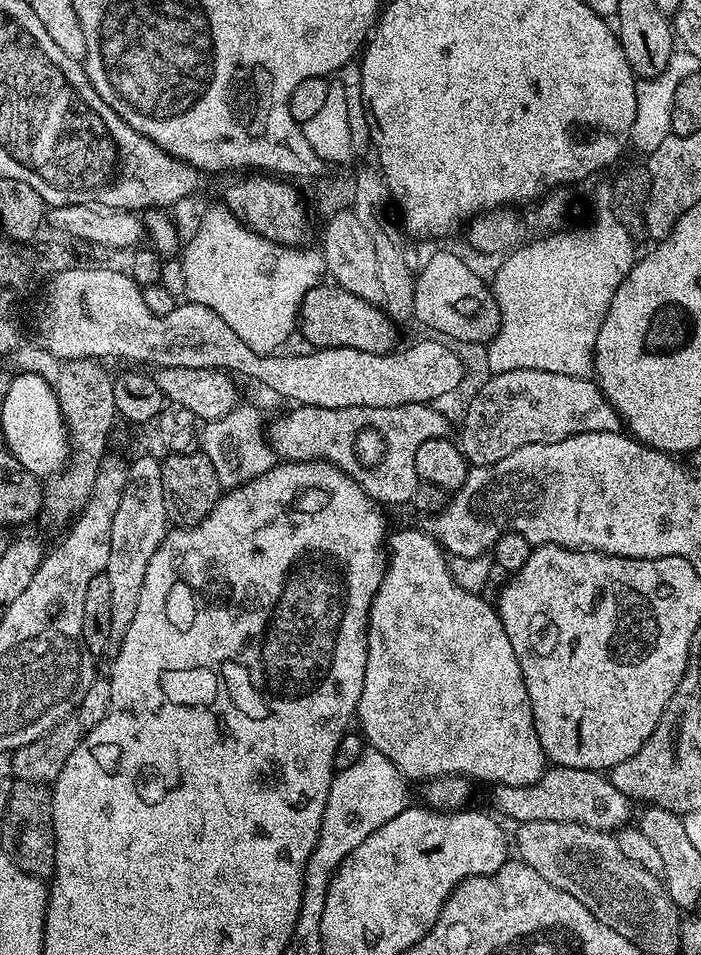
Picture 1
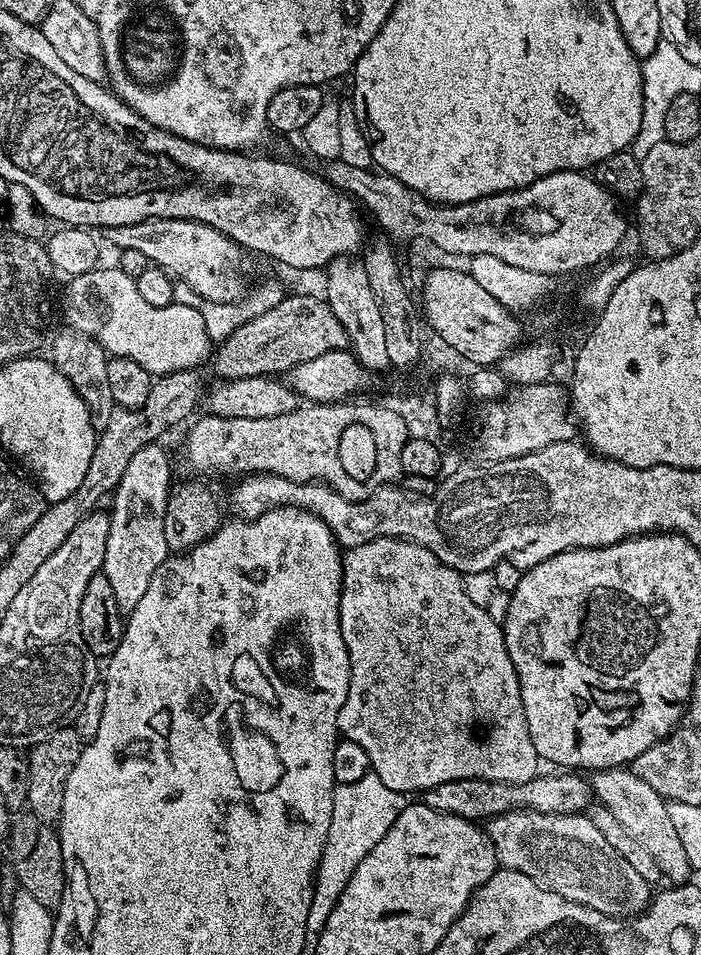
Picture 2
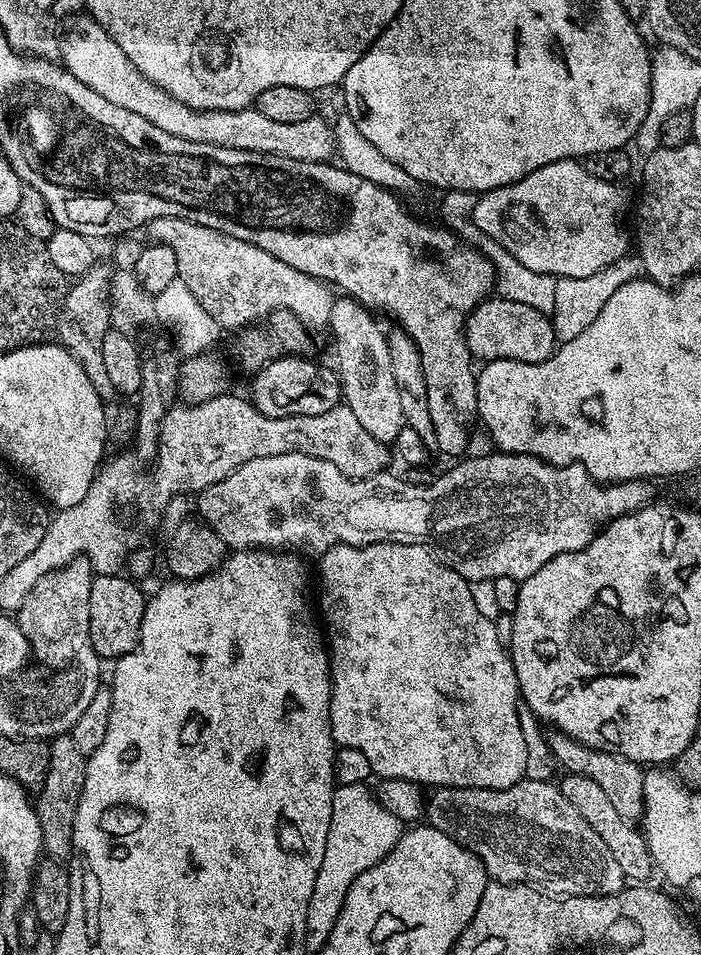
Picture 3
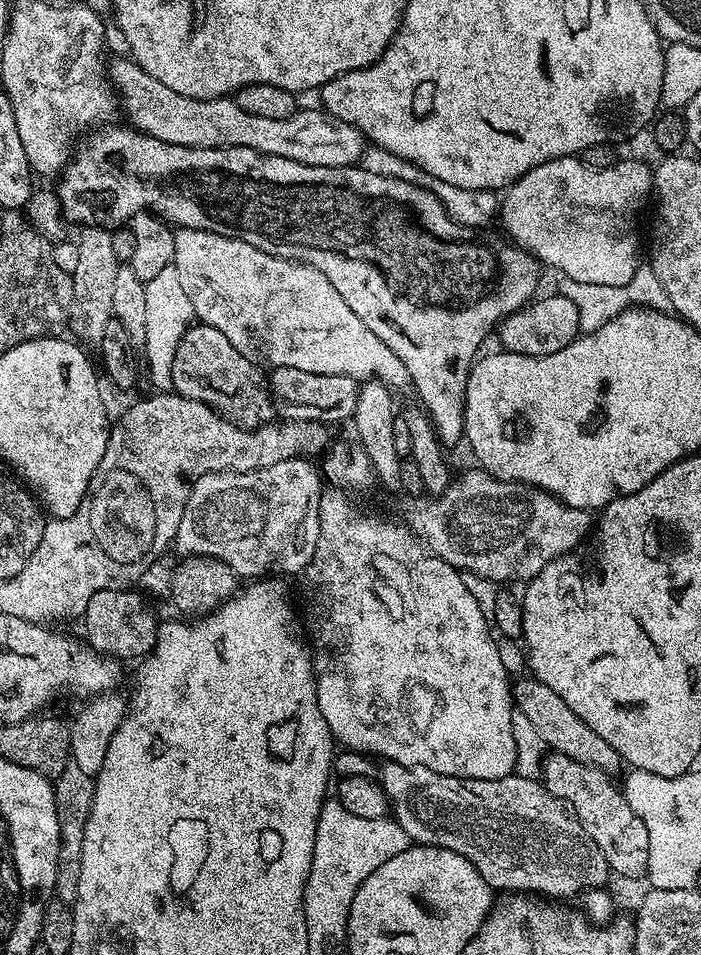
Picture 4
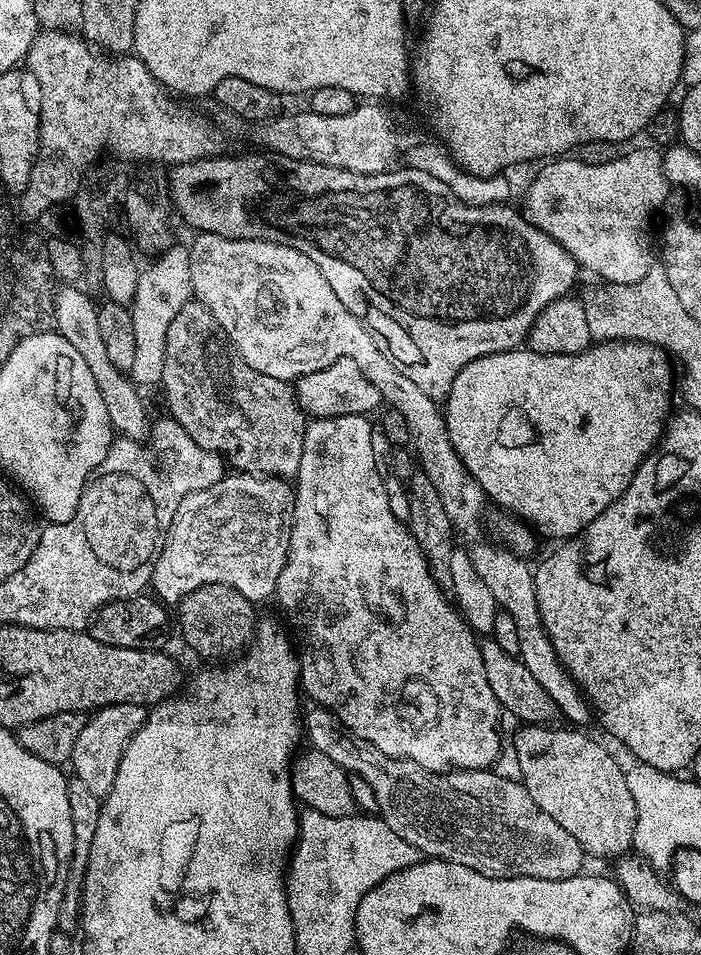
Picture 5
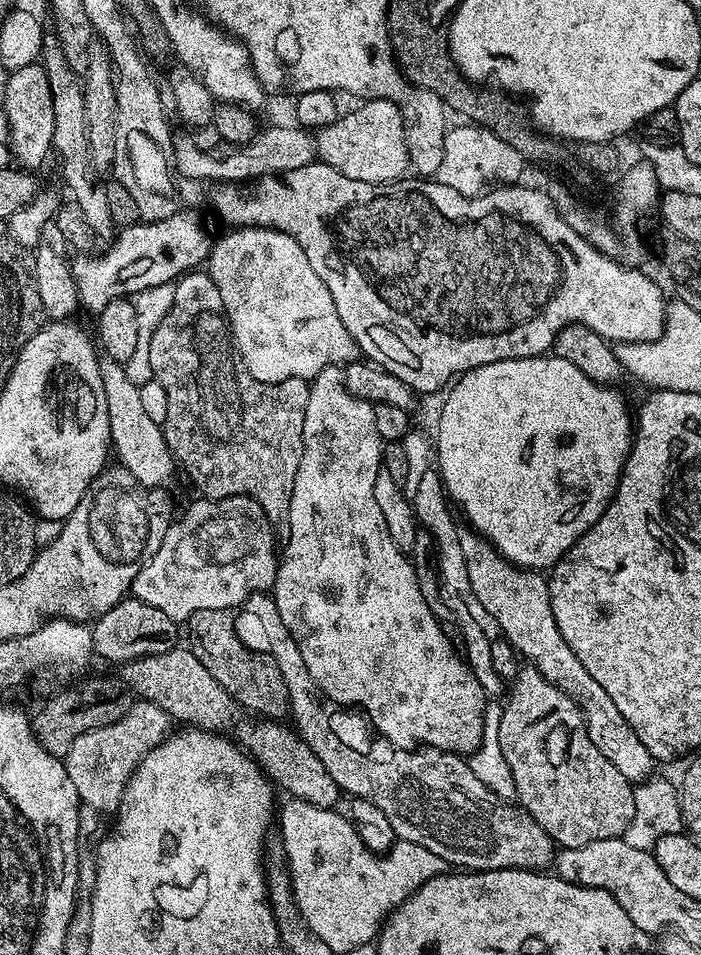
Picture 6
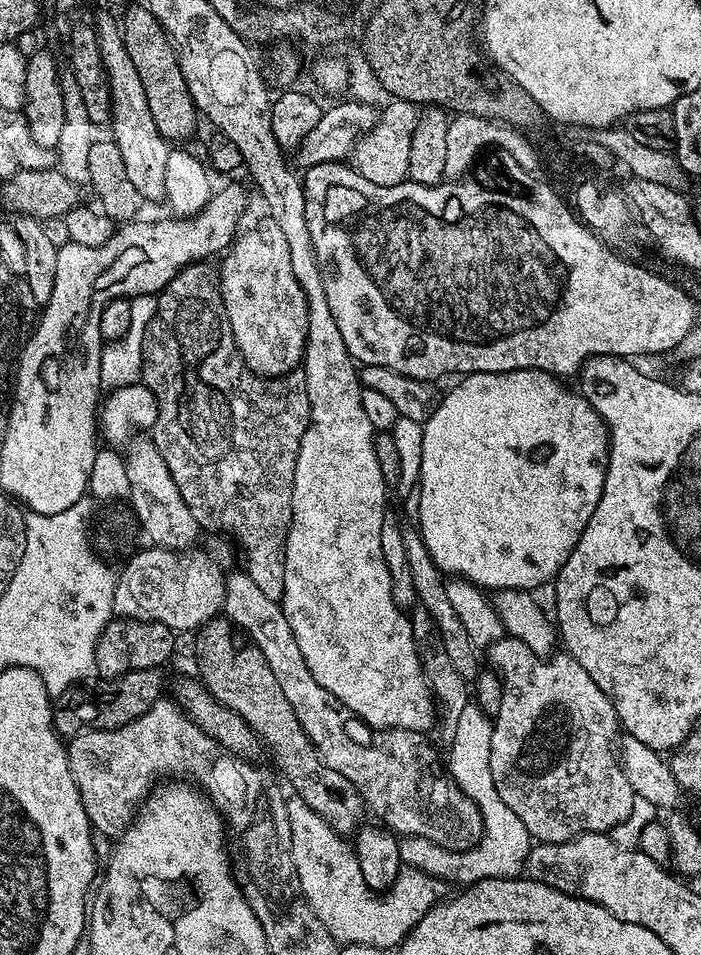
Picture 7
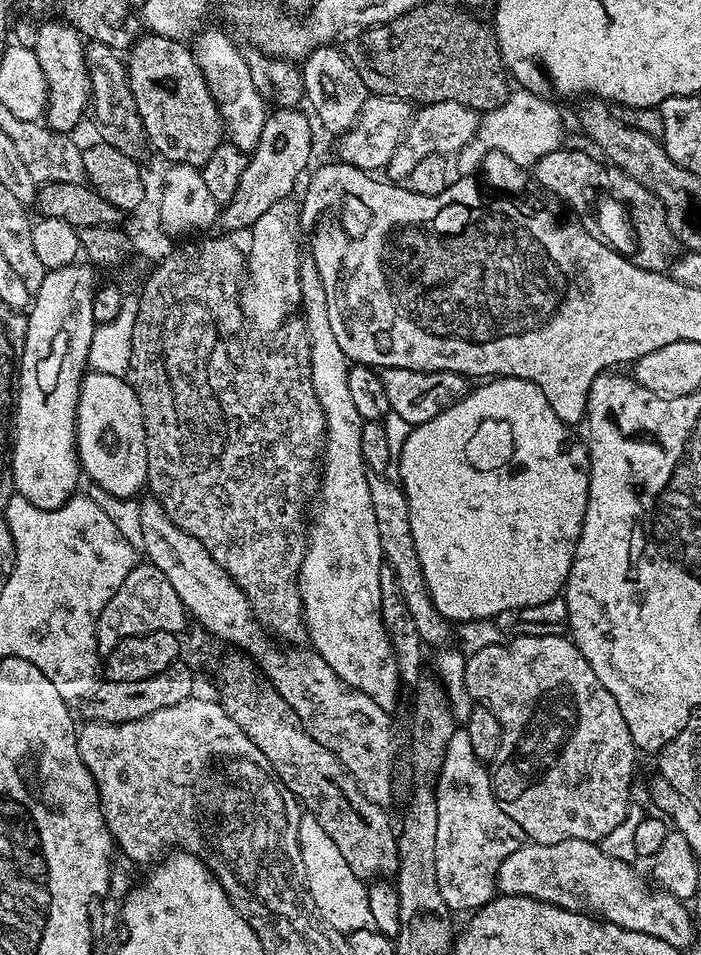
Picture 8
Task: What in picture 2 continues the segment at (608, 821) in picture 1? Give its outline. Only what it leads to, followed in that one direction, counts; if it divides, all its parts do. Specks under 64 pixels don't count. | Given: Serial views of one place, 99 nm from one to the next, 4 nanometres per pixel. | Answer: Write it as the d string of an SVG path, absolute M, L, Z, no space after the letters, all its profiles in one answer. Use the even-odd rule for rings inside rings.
M560 774L564 776L536 775L530 782L507 784L493 780L455 780L442 782L442 786L428 788L419 793L419 803L430 806L446 814L461 816L477 822L489 821L493 816L501 816L514 810L528 808L531 812L542 814L584 814L589 811L594 800L592 785L580 774Z

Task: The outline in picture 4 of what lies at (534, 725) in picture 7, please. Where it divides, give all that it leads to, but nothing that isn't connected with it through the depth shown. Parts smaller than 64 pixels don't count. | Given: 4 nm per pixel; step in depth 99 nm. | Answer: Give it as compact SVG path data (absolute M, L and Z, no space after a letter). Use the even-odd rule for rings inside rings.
M552 752L545 755L543 761L542 783L551 796L563 800L573 816L586 830L586 834L596 843L598 850L606 858L609 869L628 880L647 877L650 862L650 834L646 834L646 826L642 818L630 810L630 802L626 802L621 785L616 784L609 773L589 764L576 762L574 758L566 758L566 754Z

